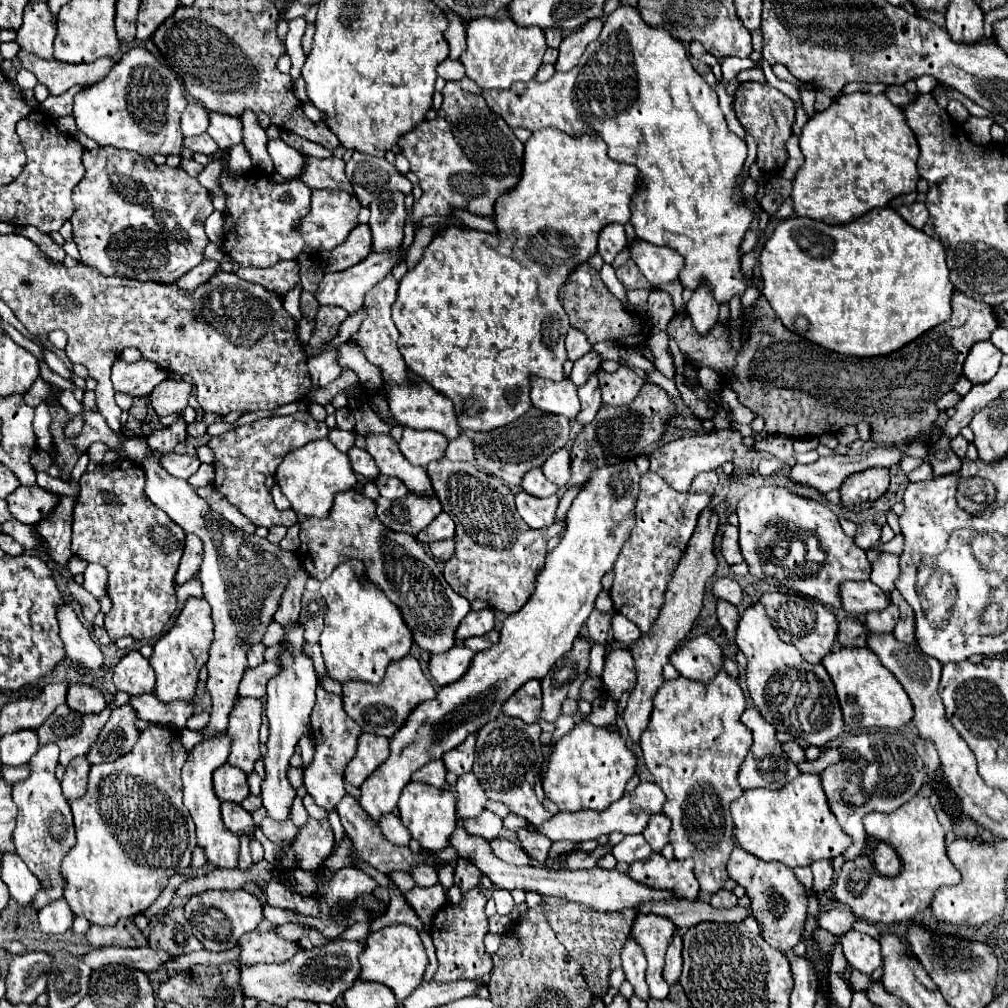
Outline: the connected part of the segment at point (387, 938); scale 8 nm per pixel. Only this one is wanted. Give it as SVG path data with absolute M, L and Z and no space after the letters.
M393 924L373 932L367 938L367 946L365 952L359 956L359 964L361 964L361 974L359 974L361 980L385 984L387 988L393 990L397 1002L401 1004L423 982L423 974L427 970L429 960L423 942L419 938L419 932L407 924Z

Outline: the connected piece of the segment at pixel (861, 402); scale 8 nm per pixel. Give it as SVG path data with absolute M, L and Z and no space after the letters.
M963 292L953 294L953 316L951 320L935 326L933 330L925 332L921 338L915 342L903 346L899 352L887 356L887 358L857 358L857 356L847 356L829 352L797 334L787 330L775 310L769 306L769 302L759 296L755 302L753 310L749 312L747 320L751 322L751 336L743 344L741 352L735 352L729 346L729 326L715 324L715 328L707 334L701 336L695 332L691 318L673 318L669 322L667 334L675 338L675 342L681 348L681 354L685 356L685 362L691 366L709 366L717 370L719 374L723 372L733 372L735 378L731 378L731 388L737 392L737 398L743 406L747 406L755 416L761 416L765 420L765 428L761 434L755 434L755 440L761 436L771 436L771 434L783 434L791 438L803 438L803 436L821 436L823 432L837 434L841 428L847 424L859 424L859 422L869 422L873 428L873 442L875 444L887 444L887 446L897 446L903 442L915 440L921 432L927 432L935 428L935 418L939 416L937 410L937 400L953 390L953 384L959 380L963 362L975 342L989 340L991 332L999 326L997 316L991 306L983 302L975 302L973 298L967 298Z

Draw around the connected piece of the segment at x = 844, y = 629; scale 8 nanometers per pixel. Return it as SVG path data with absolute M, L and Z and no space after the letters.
M843 618L839 624L837 640L843 648L865 648L867 646L867 630L863 628L859 618Z

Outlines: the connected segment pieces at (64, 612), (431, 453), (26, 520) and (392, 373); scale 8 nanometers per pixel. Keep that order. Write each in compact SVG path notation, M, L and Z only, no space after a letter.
M67 602L59 606L59 636L71 660L75 658L91 670L99 670L103 666L103 654L97 642L91 638L89 630L81 624L81 620Z
M403 428L403 438L399 442L401 454L415 466L427 466L433 460L443 458L449 440L435 430L413 430Z
M19 486L7 496L7 506L15 520L23 524L37 524L57 506L57 494L41 486Z
M389 272L387 278L383 278L383 282L377 282L369 294L365 296L363 300L363 310L367 310L367 316L365 320L361 322L359 330L347 338L347 342L355 342L359 344L359 348L363 350L365 358L373 364L373 366L379 366L381 368L381 378L383 378L383 384L411 384L411 378L409 378L409 370L403 362L403 356L399 354L397 350L397 340L399 340L399 332L393 324L393 318L391 318L391 306L397 298L397 288L399 288L399 282L393 278L393 274Z

